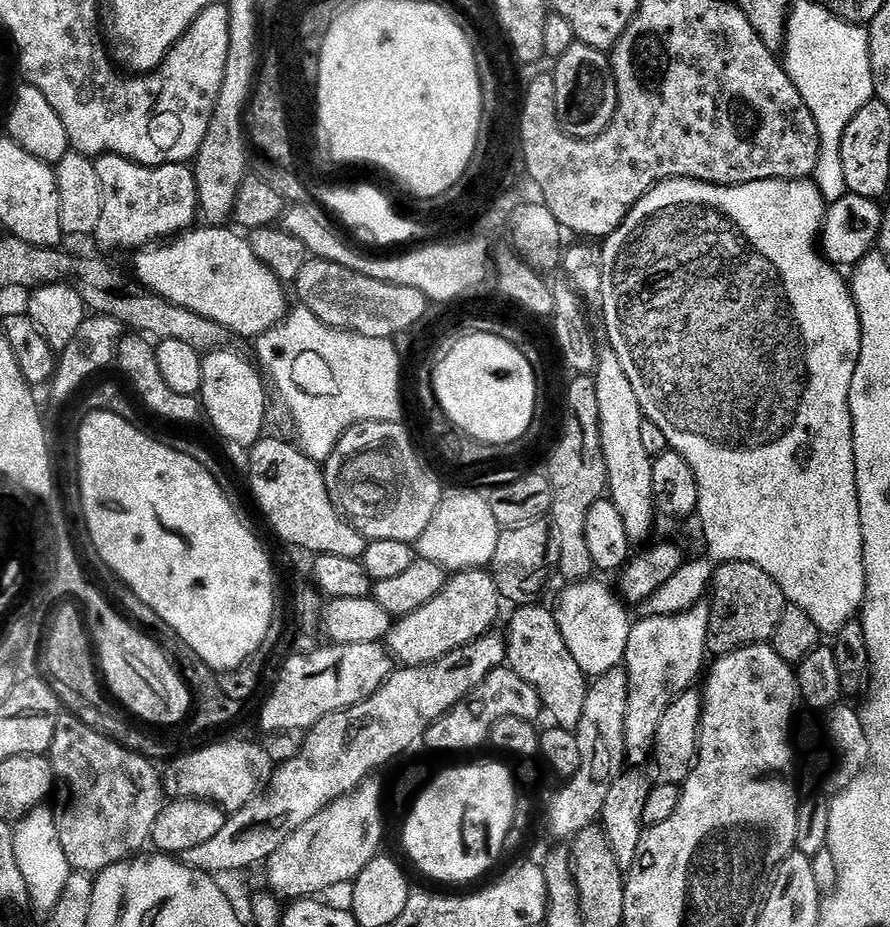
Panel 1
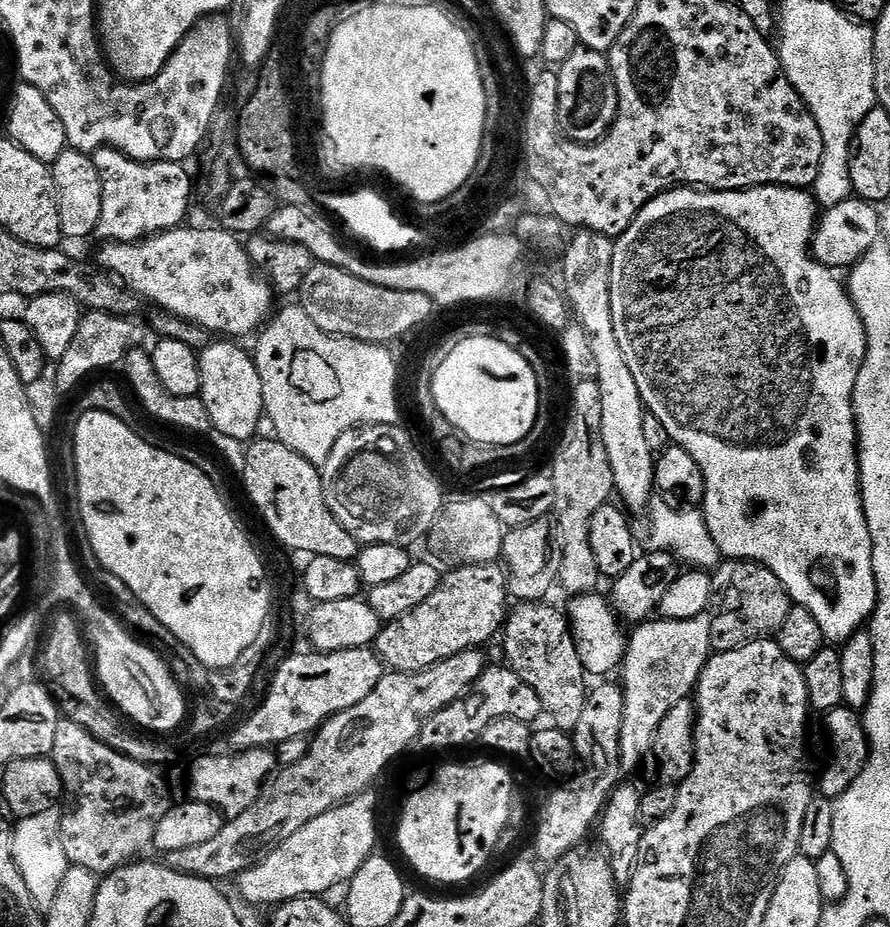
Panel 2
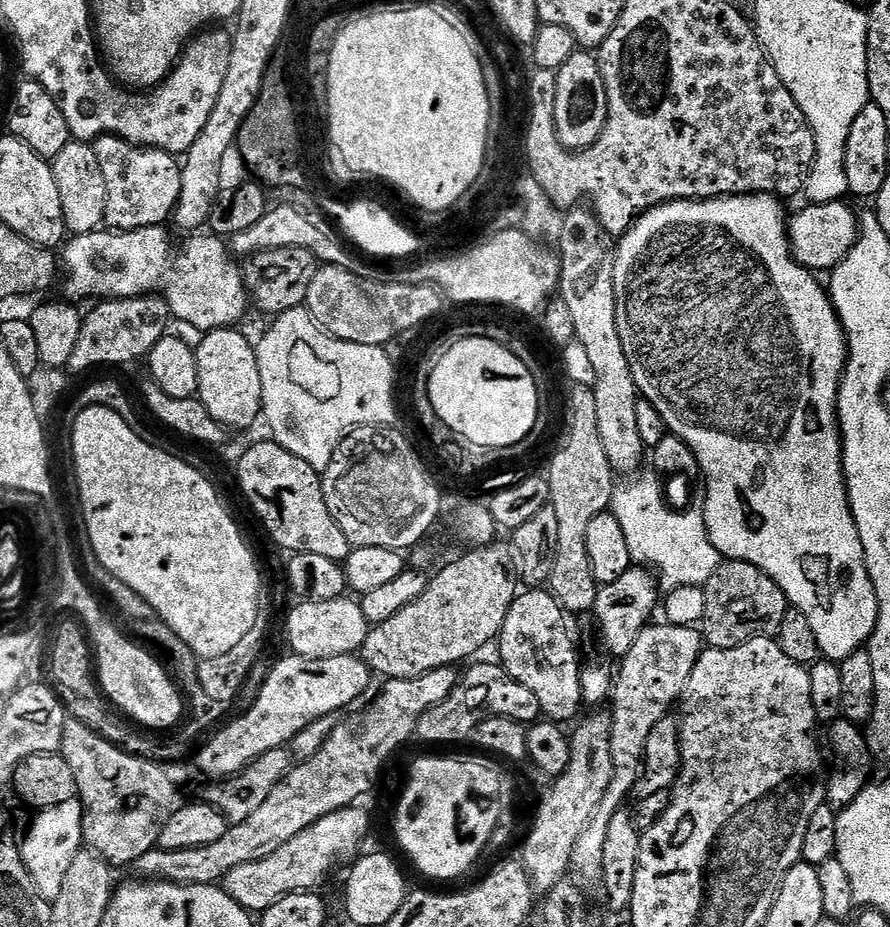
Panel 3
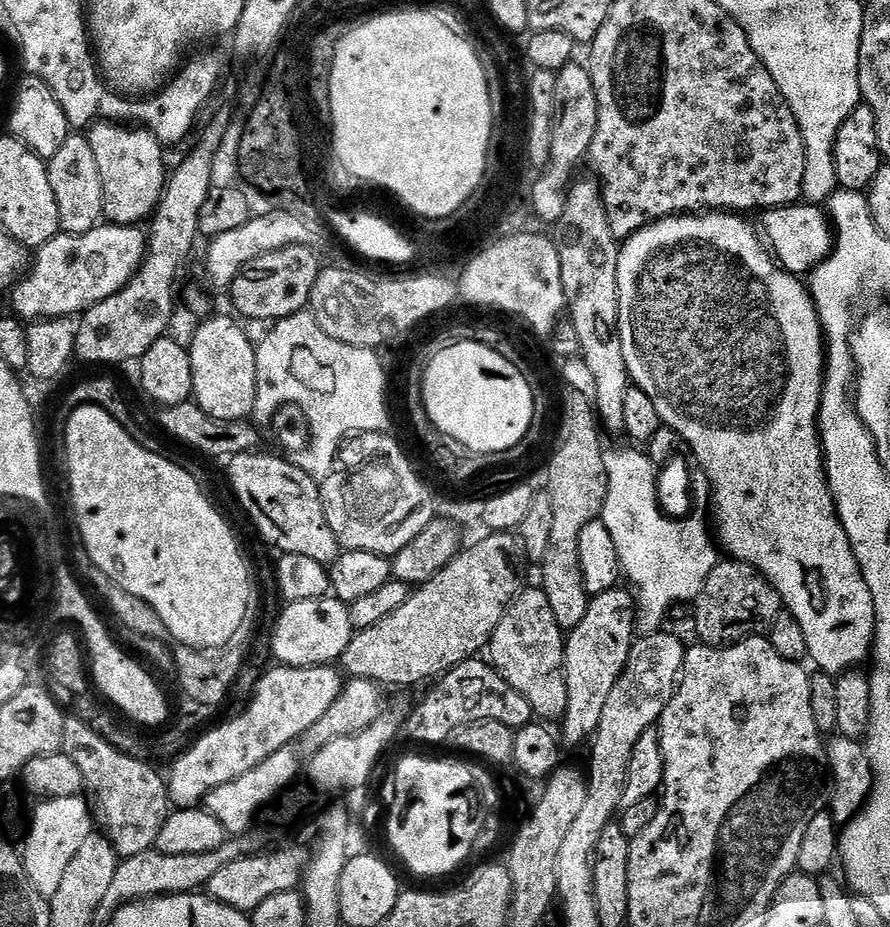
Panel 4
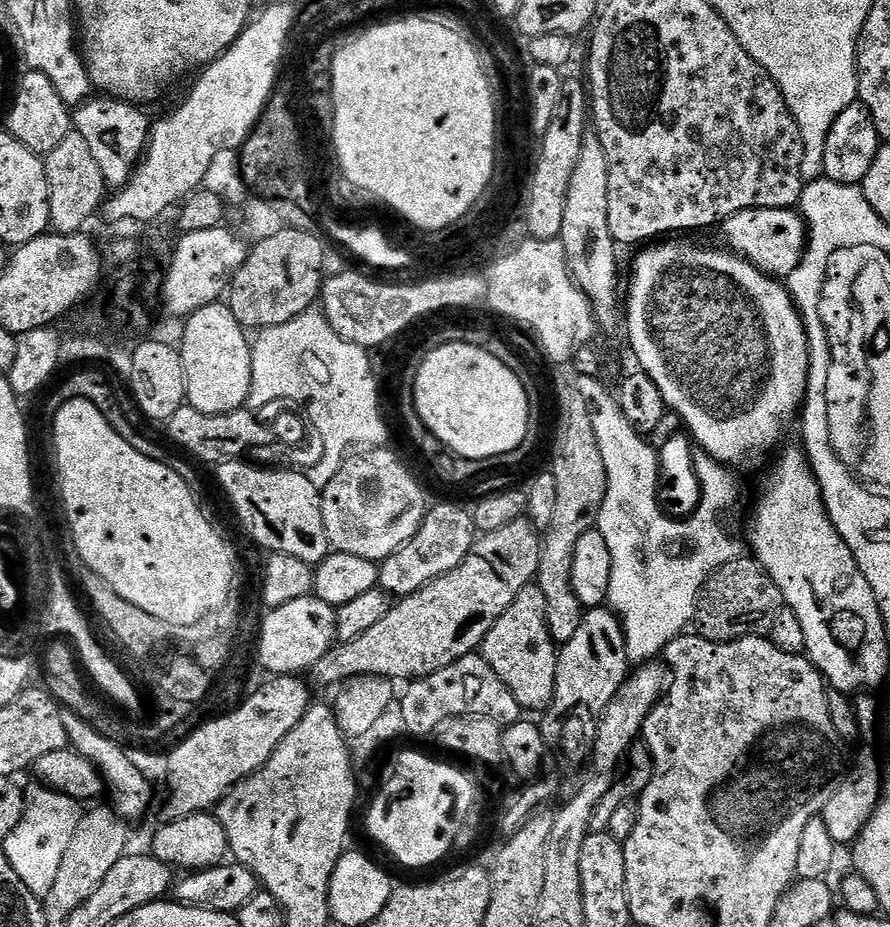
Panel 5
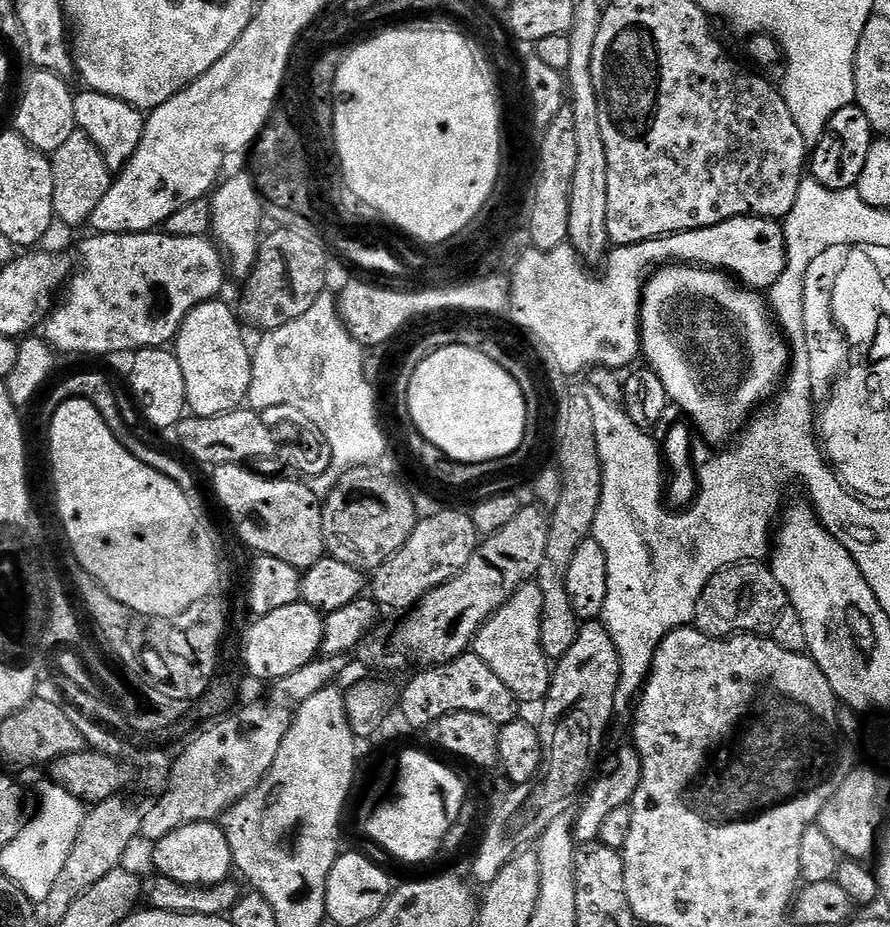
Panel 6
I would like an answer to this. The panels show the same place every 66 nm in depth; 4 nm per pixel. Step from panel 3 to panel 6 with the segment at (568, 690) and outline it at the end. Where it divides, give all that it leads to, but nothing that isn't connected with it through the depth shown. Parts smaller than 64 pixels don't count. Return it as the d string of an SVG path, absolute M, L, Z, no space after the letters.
M523 584L480 628L474 655L482 658L521 704L539 705L551 688L553 665L542 650L542 590L539 584Z

